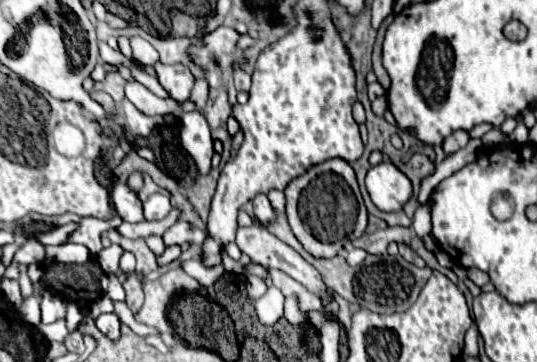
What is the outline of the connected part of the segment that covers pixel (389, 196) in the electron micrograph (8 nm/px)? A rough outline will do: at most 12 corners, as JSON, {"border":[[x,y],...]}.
{"border":[[391,162],[367,172],[367,190],[383,212],[413,196],[411,180]]}

